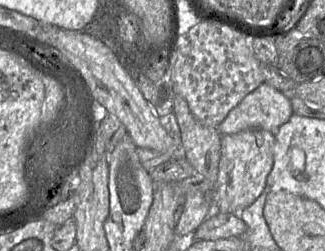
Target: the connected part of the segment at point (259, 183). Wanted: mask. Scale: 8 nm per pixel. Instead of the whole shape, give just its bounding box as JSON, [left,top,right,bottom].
[213,129,275,214]

